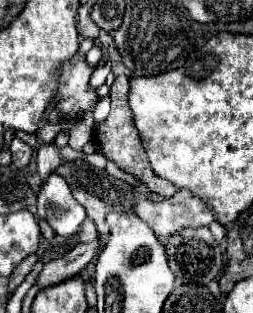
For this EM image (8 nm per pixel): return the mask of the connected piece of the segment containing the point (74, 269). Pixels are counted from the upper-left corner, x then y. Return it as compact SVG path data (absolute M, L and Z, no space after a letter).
M98 240L90 242L90 244L78 244L76 248L72 248L62 258L46 262L44 270L40 272L36 282L40 284L40 288L46 288L46 286L58 284L58 282L62 282L66 278L72 278L72 276L80 274L90 264L96 250L98 250Z

